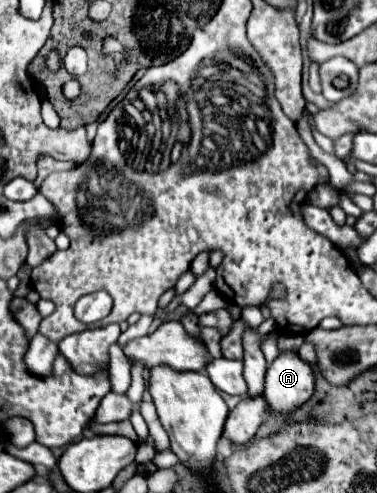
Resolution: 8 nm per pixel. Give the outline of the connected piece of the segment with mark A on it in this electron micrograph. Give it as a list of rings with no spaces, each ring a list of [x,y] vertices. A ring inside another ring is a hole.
[[[284,350],[266,370],[264,398],[276,412],[290,414],[314,392],[312,366],[298,352]]]

